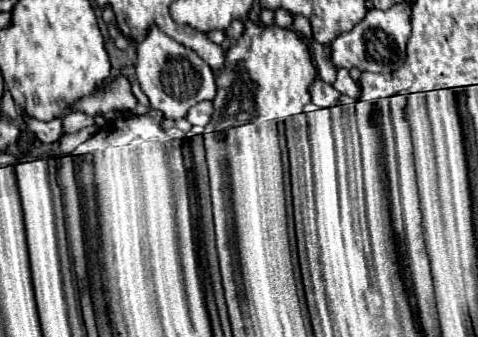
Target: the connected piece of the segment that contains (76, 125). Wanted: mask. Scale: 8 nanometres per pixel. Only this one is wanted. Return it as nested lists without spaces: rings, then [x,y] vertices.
[[[68,113],[64,115],[64,131],[66,133],[74,133],[82,127],[88,127],[88,125],[94,125],[94,119],[86,113]]]

